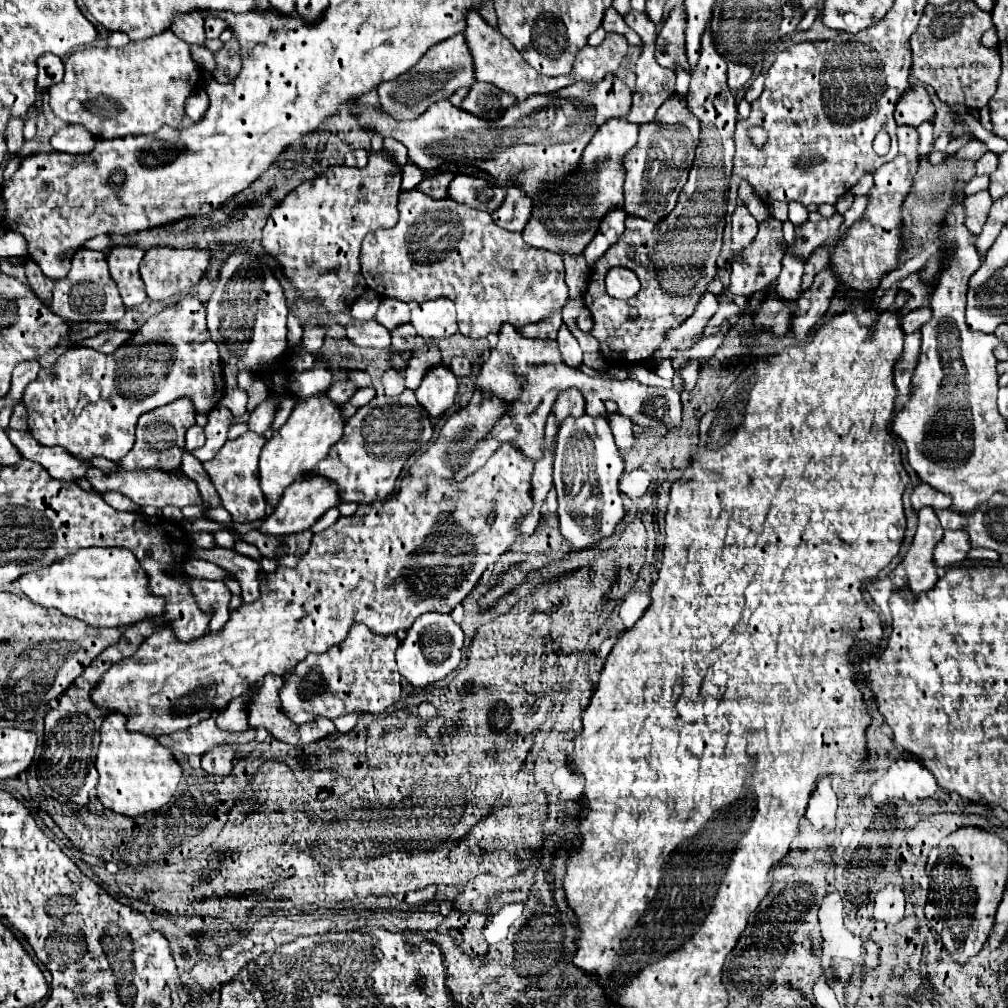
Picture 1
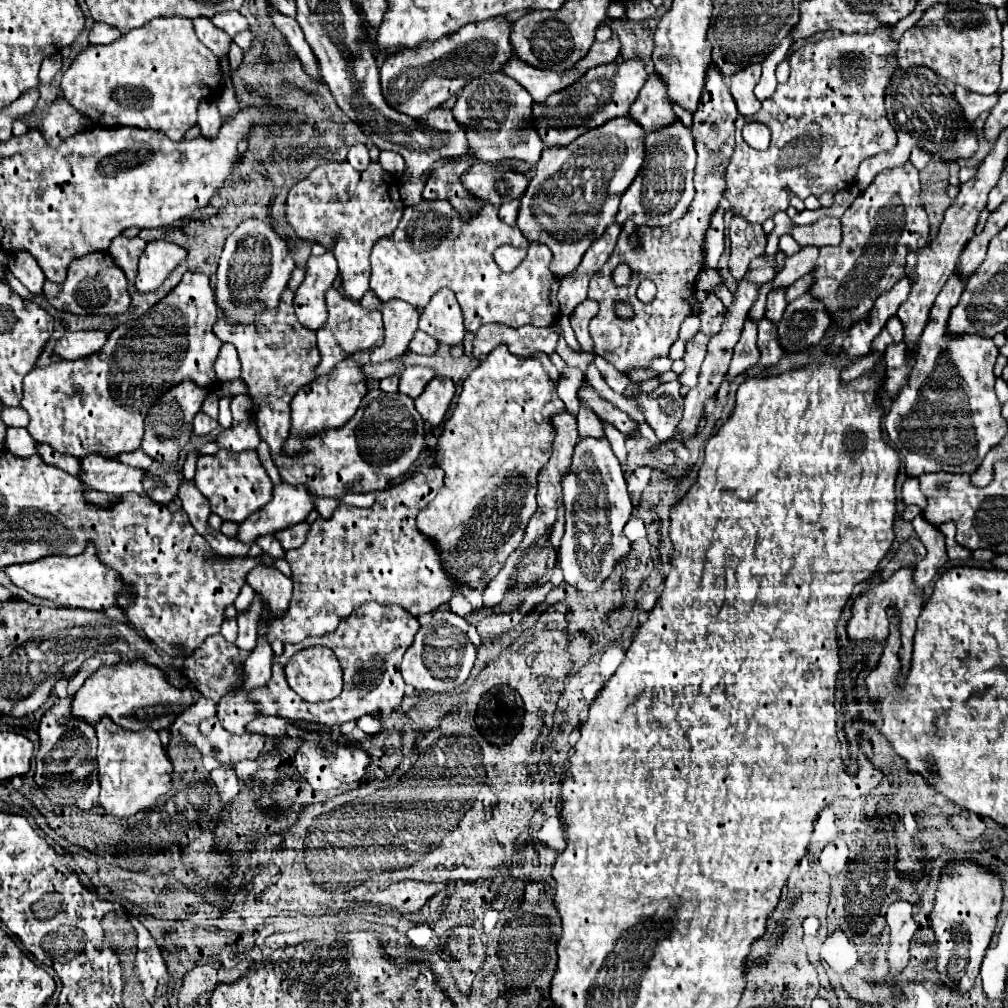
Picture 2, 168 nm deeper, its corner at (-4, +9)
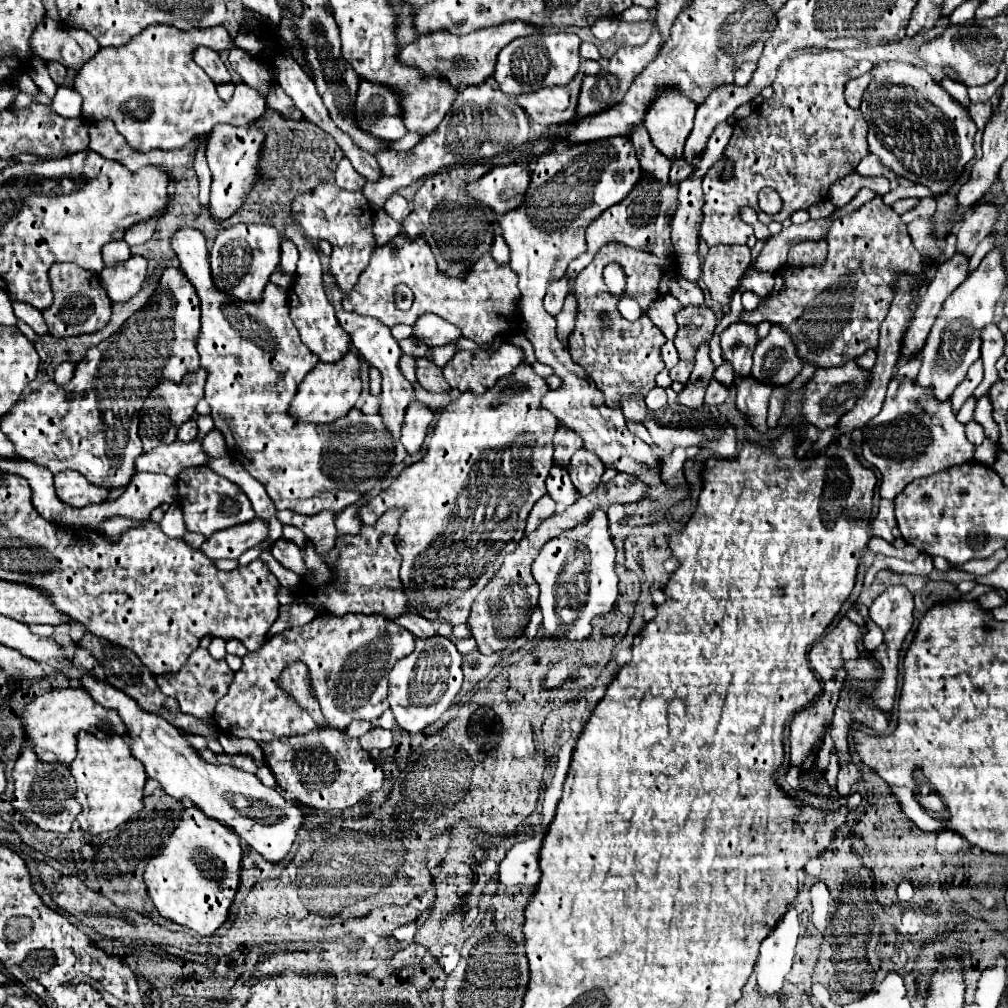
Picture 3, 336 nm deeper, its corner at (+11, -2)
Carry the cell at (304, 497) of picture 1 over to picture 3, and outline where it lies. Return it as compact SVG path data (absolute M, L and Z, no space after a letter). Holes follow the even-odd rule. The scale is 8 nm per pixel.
M255 517L245 525L235 525L233 529L213 533L213 537L209 537L201 545L201 551L209 559L239 559L241 553L265 543L267 537L269 537L269 523L261 517Z

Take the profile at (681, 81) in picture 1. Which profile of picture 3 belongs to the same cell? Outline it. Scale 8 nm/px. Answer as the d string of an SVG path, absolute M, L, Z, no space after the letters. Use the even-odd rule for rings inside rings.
M681 155L681 159L673 161L673 165L671 165L671 177L669 179L673 183L679 183L679 181L687 179L687 175L691 173L691 169L693 169L693 163L689 163L685 155Z

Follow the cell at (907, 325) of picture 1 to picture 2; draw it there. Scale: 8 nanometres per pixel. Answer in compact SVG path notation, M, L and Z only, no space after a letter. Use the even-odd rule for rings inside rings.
M892 316L892 318L888 320L888 324L886 324L886 330L890 332L890 336L892 336L892 340L894 340L894 342L900 342L900 340L902 340L904 326L902 326L902 322L898 320L898 316Z

